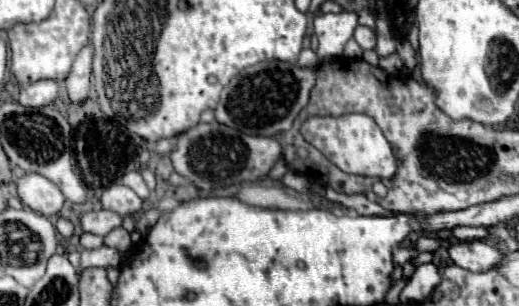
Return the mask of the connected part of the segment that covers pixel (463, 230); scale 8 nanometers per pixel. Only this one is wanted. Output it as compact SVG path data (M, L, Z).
M459 227L457 231L451 231L455 239L459 241L473 241L473 239L483 239L487 237L487 229L485 227Z

